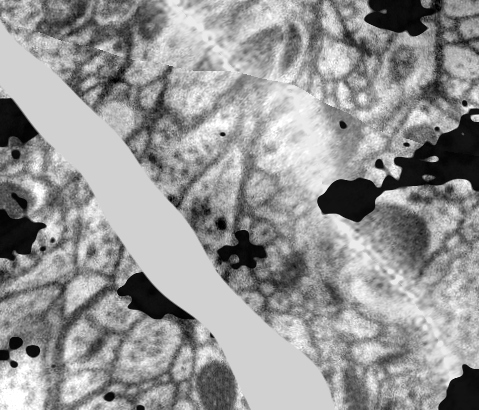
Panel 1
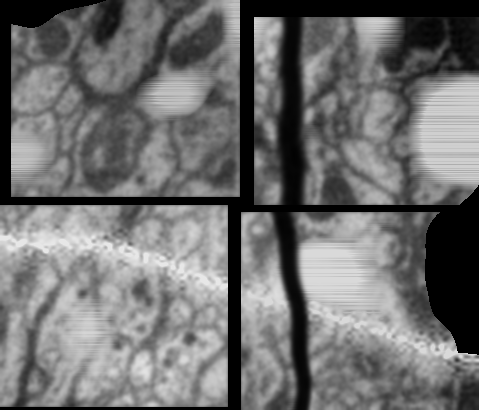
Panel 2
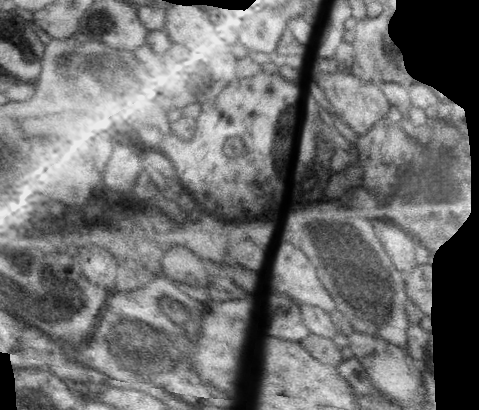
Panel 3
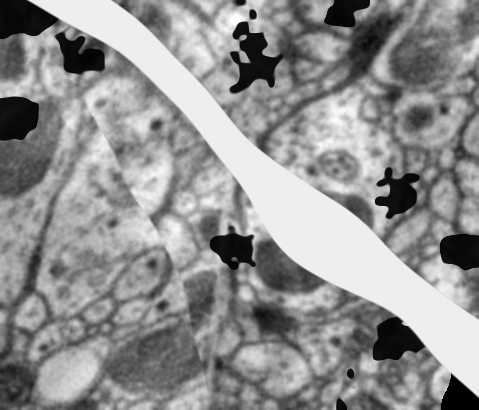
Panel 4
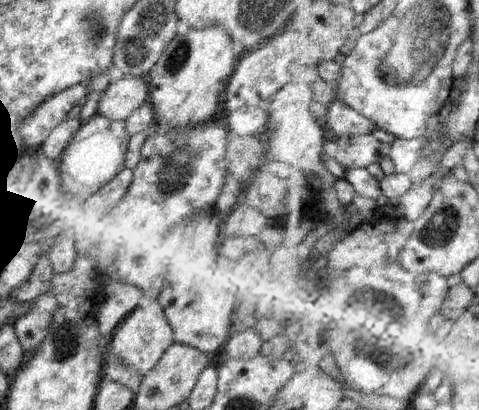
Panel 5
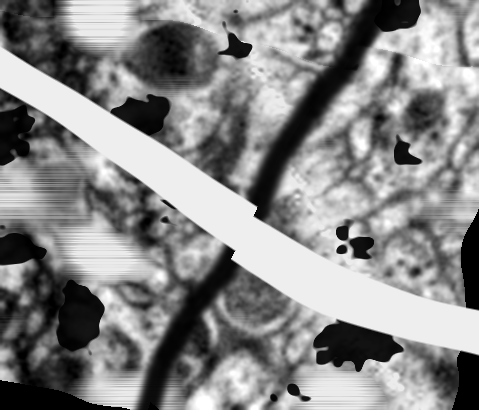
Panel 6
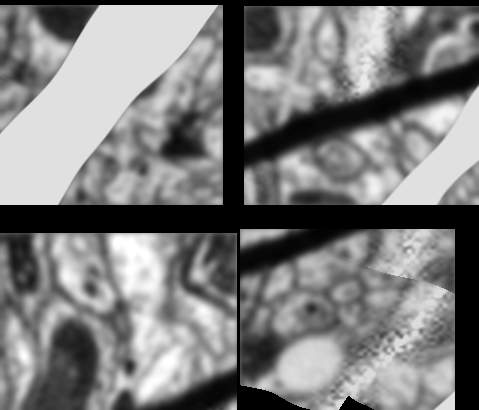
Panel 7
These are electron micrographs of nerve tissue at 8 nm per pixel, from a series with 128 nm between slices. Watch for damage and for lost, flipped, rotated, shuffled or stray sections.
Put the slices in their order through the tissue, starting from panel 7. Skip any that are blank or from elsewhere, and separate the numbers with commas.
7, 4, 3, 6, 2, 5, 1

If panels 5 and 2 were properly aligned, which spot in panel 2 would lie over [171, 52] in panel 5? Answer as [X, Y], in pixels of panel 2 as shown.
[94, 43]

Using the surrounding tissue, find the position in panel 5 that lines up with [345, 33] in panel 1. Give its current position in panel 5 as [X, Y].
[366, 126]

